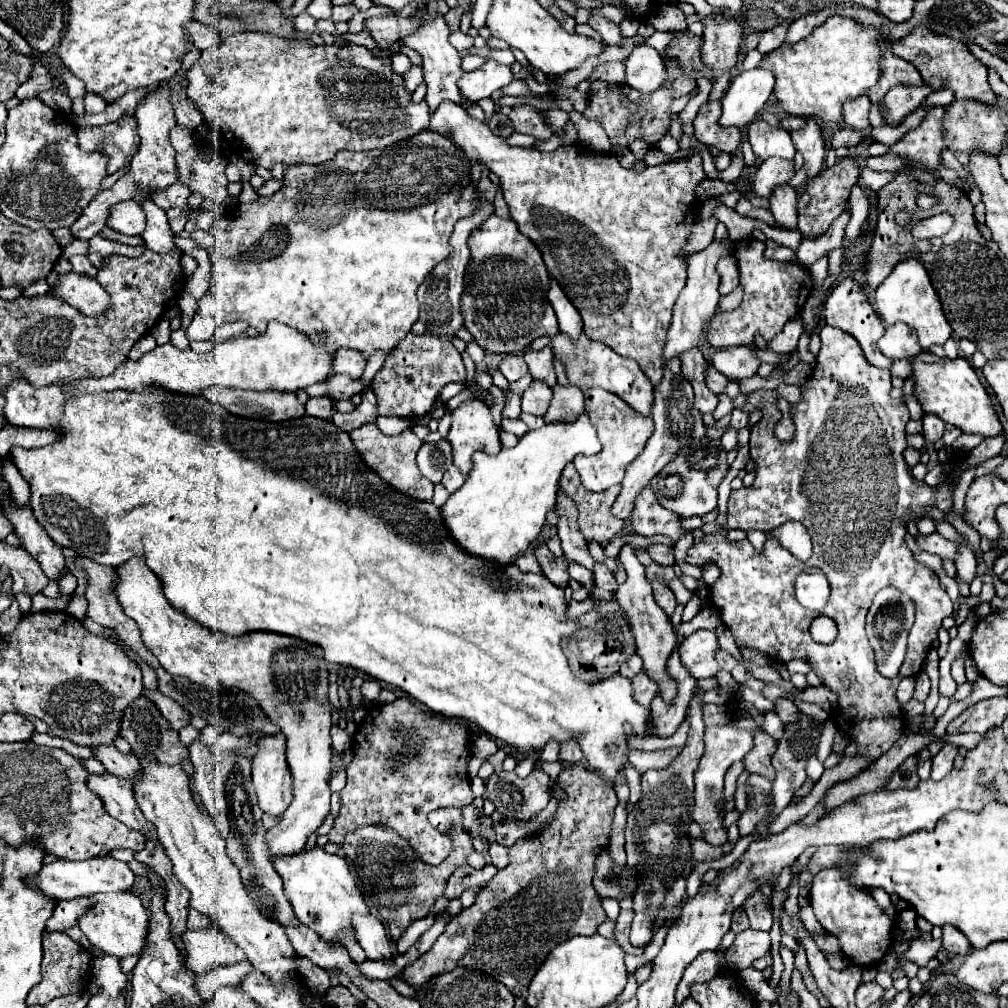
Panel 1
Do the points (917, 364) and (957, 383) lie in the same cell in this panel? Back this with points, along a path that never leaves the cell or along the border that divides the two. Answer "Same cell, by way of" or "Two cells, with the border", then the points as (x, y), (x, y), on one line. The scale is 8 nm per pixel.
Same cell, by way of (942, 376)

